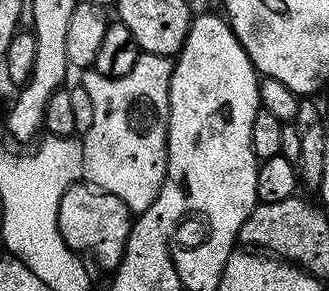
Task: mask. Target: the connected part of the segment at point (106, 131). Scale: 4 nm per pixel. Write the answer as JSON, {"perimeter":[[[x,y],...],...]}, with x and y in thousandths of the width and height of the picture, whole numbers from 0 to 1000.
{"perimeter":[[[426,182],[416,220],[404,220],[404,247],[392,247],[380,261],[322,268],[286,247],[264,247],[246,268],[246,292],[258,302],[258,316],[271,316],[271,344],[283,344],[283,426],[246,474],[252,495],[252,612],[295,649],[356,674],[356,687],[380,698],[398,718],[401,739],[410,742],[435,735],[453,715],[453,701],[465,701],[465,687],[477,687],[477,674],[489,660],[489,632],[508,615],[508,416],[514,412],[514,302],[520,299],[523,237],[526,213],[520,199]]]}

